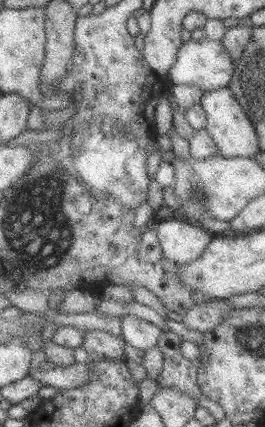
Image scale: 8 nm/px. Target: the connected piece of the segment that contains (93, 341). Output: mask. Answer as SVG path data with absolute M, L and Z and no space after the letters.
M85 330L80 345L85 349L88 359L92 362L107 359L131 364L125 359L125 354L123 353L124 342L121 335L113 337L113 335L105 331Z

